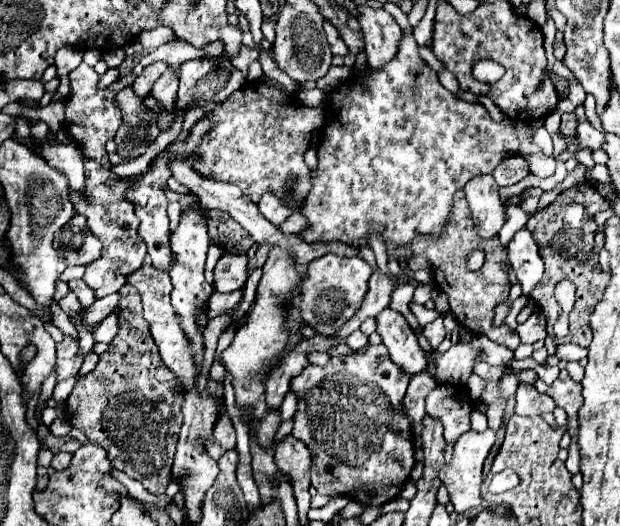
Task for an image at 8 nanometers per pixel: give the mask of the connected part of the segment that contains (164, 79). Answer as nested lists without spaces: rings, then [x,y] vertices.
[[[168,67],[160,79],[154,83],[152,93],[156,95],[160,105],[166,105],[168,109],[172,109],[172,99],[176,97],[176,87],[178,87],[178,71]]]

